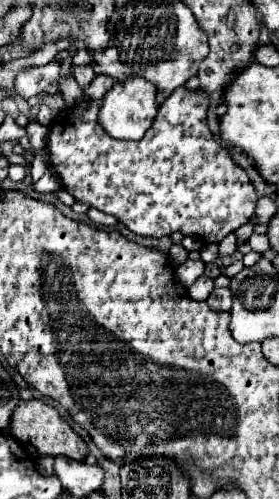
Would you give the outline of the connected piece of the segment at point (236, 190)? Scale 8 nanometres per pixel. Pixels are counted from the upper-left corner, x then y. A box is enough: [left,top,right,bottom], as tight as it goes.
[48,86,256,244]

